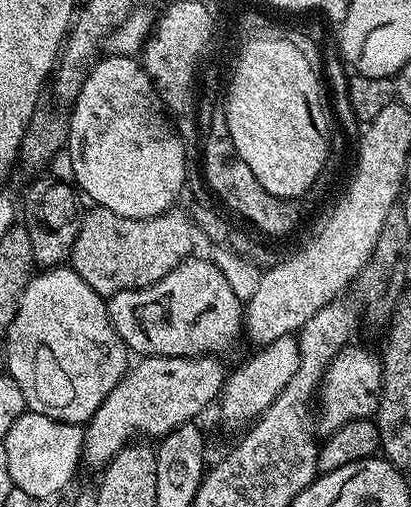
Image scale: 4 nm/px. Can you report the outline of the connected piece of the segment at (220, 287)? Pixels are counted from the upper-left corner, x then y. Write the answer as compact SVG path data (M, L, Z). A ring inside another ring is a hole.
M189 255L170 275L145 289L127 289L107 298L108 314L133 354L144 357L221 355L244 333L245 302L234 295L226 275L211 259Z

